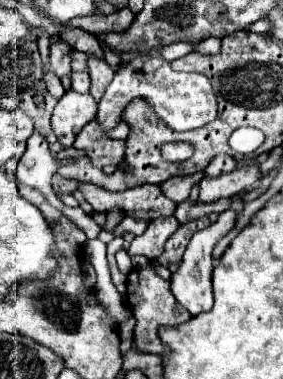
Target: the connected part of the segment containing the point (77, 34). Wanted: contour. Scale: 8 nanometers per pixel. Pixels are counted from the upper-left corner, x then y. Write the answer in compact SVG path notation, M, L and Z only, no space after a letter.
M64 30L64 32L60 34L60 40L70 42L70 46L74 46L74 48L80 50L80 52L98 54L98 58L104 58L104 50L100 48L98 40L96 40L92 34L84 32L84 30Z

